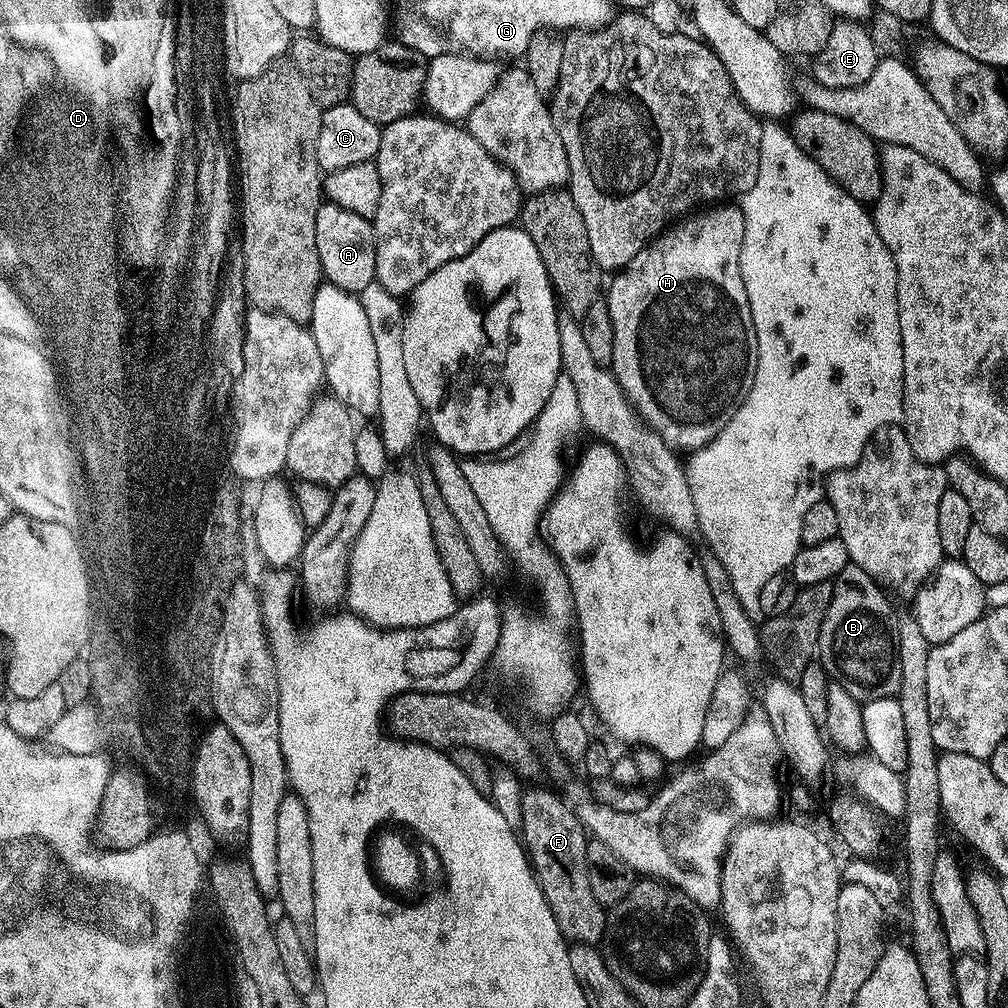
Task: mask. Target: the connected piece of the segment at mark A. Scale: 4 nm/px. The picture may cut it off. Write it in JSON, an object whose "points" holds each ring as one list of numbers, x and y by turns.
{"points":[[331,202,321,203,315,221,320,271,327,283,359,294,376,282,376,230,373,221]]}

